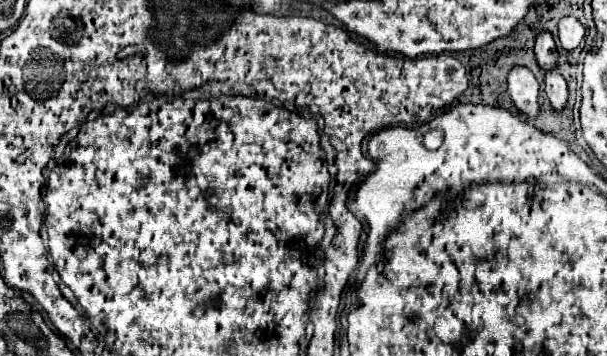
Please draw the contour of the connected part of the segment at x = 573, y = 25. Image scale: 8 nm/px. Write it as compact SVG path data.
M562 17L558 23L558 37L564 49L576 49L584 39L584 27L576 17Z

